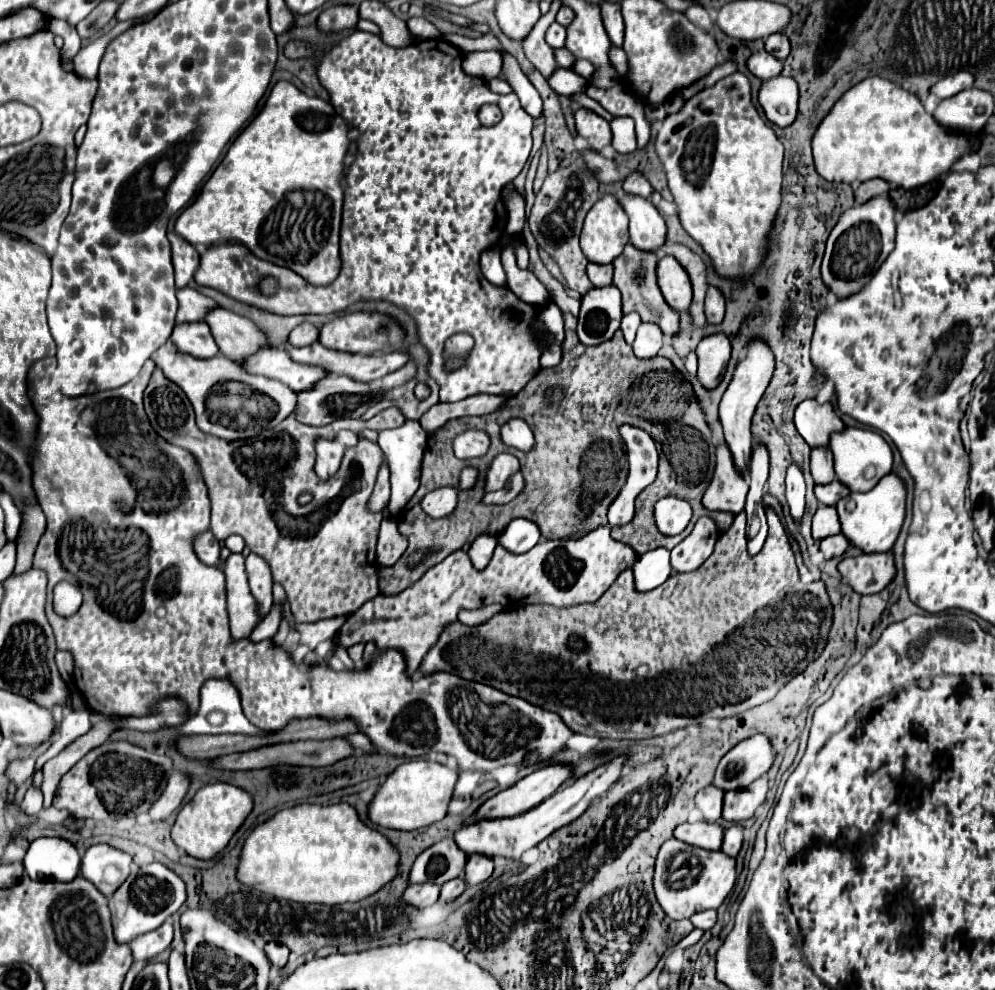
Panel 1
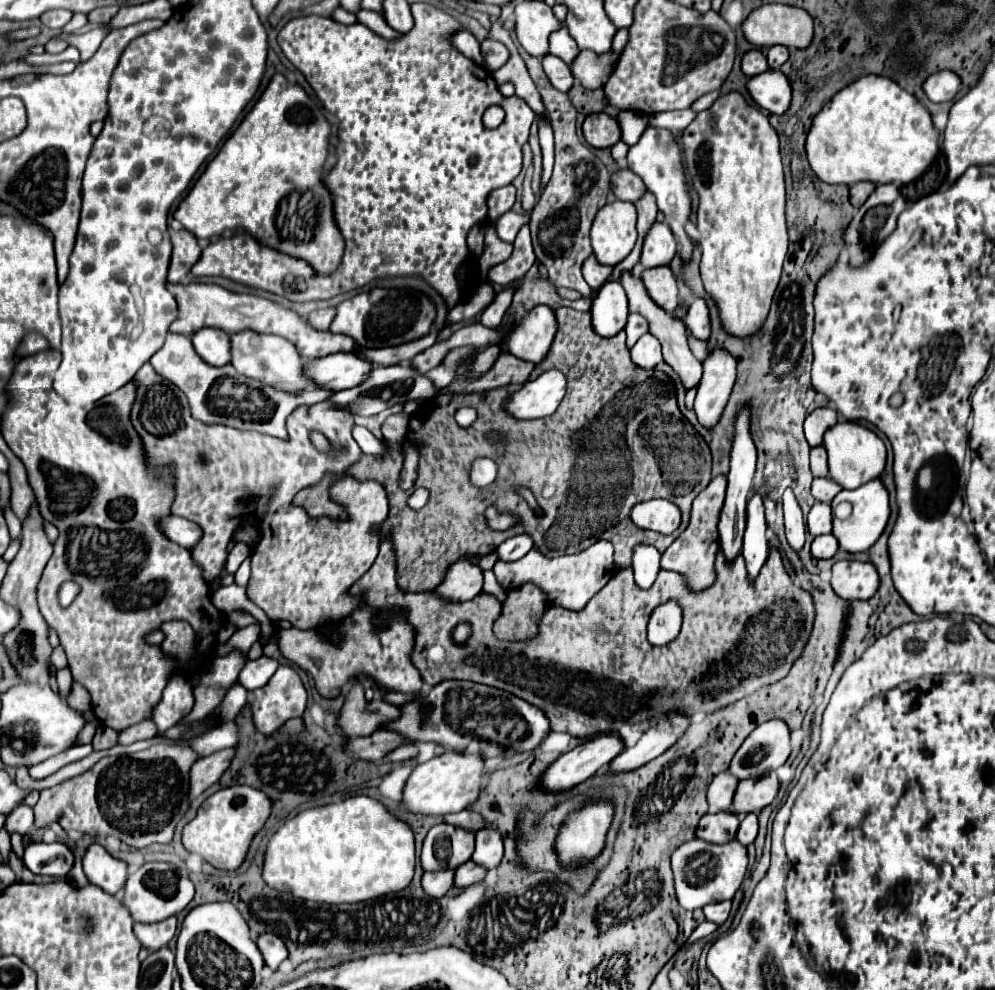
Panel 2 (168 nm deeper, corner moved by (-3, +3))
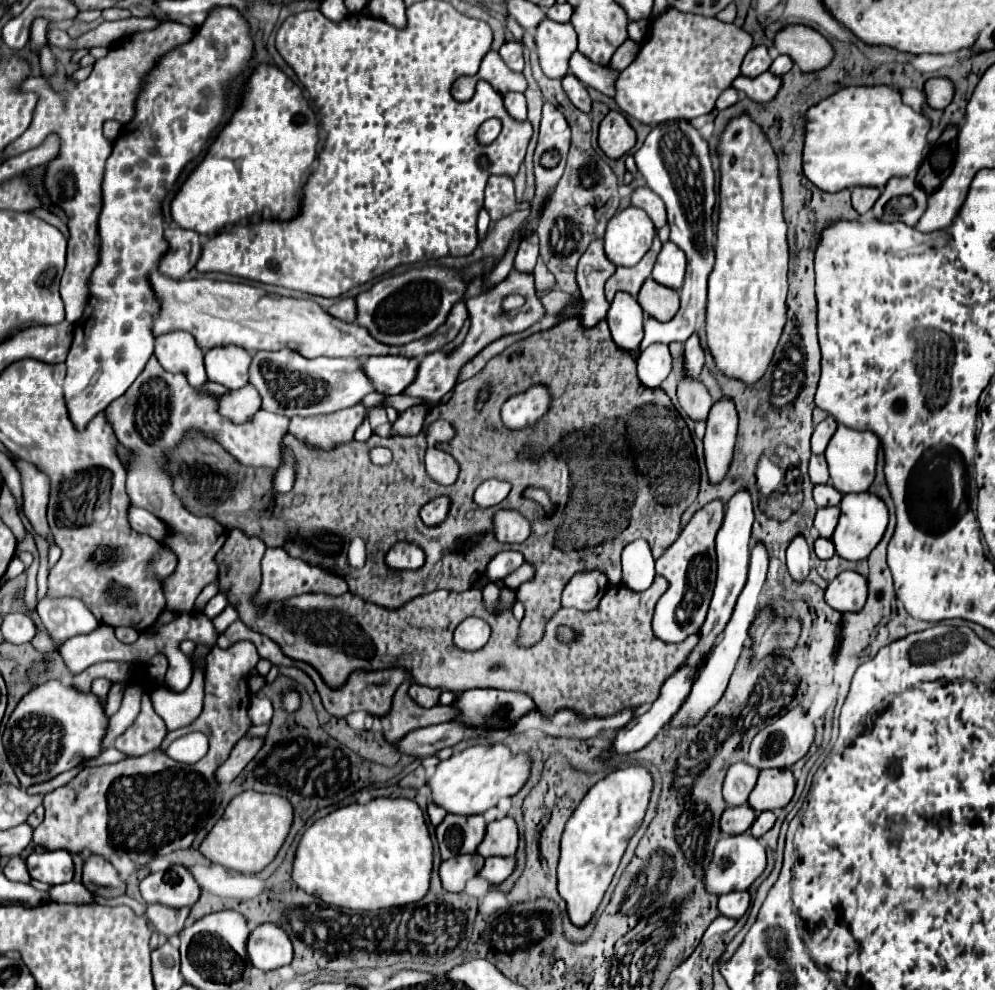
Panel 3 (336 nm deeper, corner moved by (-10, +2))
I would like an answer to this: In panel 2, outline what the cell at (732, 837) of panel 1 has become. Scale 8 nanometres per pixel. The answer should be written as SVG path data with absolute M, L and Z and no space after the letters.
M750 813L738 827L738 833L736 833L736 839L744 845L750 845L754 843L756 839L756 833L758 833L758 815L756 813Z

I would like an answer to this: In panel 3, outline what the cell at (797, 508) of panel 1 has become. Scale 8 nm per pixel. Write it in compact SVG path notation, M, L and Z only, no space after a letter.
M797 534L787 548L787 568L797 582L805 580L811 570L811 550L803 534Z

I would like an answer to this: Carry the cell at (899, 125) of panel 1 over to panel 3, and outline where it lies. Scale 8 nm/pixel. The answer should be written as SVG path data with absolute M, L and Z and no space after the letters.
M849 86L821 100L807 112L803 170L825 192L855 186L883 188L889 178L915 176L931 122L901 102L901 92L891 86Z

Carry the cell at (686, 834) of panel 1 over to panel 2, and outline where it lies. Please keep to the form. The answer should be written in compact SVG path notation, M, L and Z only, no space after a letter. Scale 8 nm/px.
M730 811L706 813L700 819L696 835L698 839L704 839L708 843L728 843L734 839L738 825L740 825L740 819L736 813L730 813Z

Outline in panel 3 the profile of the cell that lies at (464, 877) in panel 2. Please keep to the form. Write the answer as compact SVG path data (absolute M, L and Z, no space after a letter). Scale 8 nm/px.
M487 858L477 876L485 878L493 886L499 886L513 872L513 868L515 868L515 858Z

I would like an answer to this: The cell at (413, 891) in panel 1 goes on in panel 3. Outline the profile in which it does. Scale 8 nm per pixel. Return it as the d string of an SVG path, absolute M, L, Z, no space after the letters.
M465 854L453 858L451 862L441 862L439 876L443 890L447 892L463 892L469 878L473 878L483 868L483 858L479 854Z

